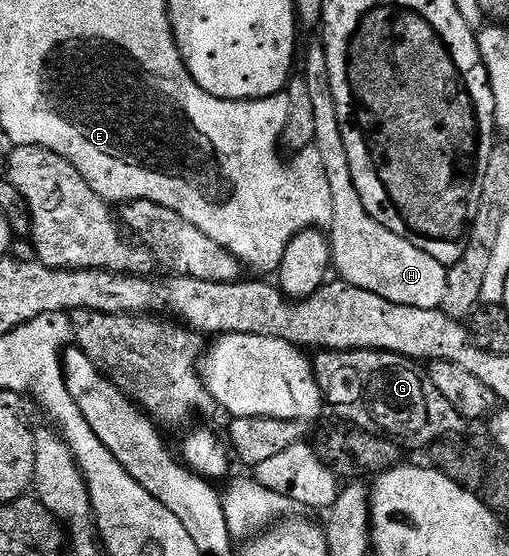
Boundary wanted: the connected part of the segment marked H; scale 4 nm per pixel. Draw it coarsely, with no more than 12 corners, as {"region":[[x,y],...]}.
{"region":[[321,41],[302,70],[332,188],[337,277],[437,310],[447,267],[372,220],[352,184]]}

